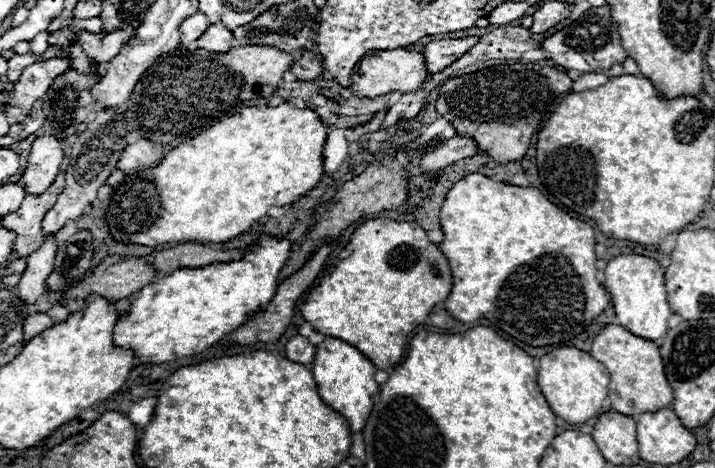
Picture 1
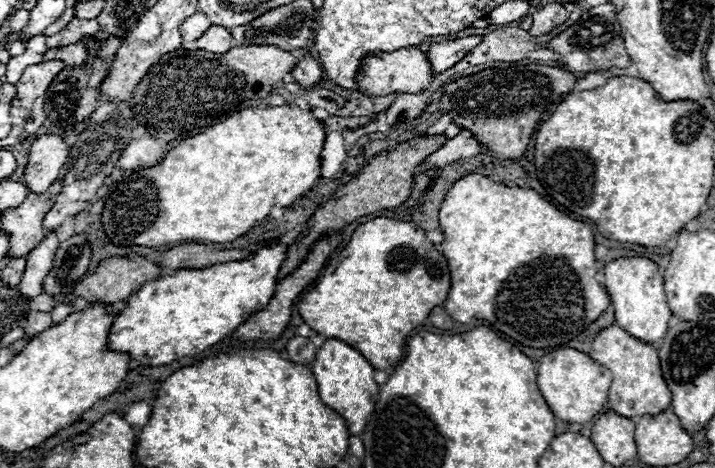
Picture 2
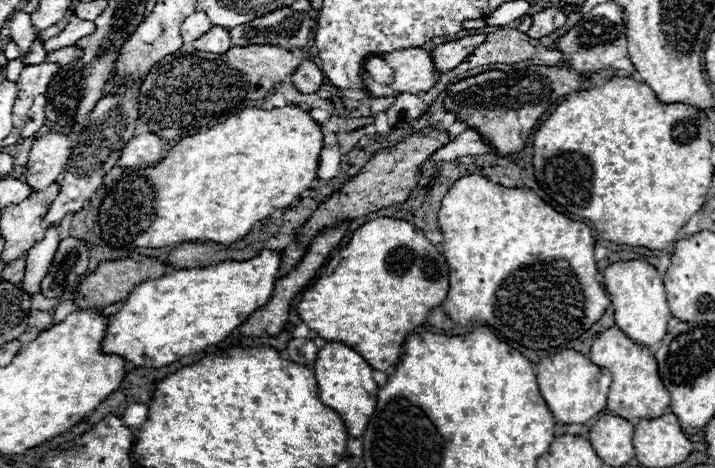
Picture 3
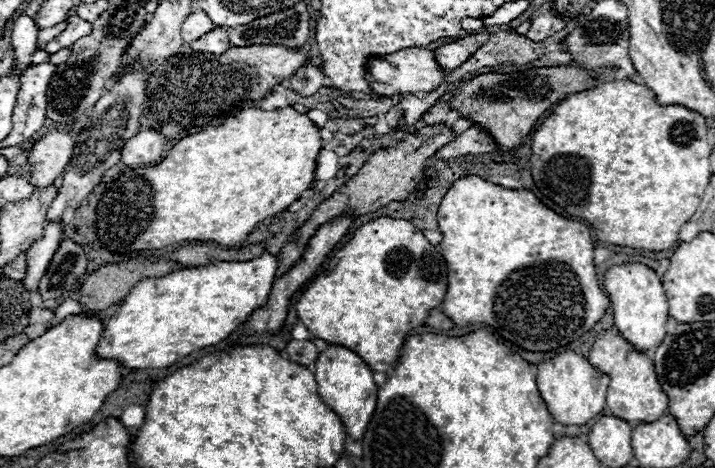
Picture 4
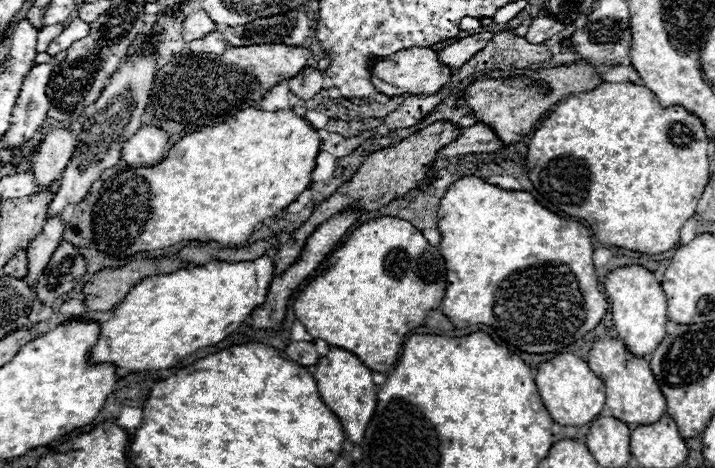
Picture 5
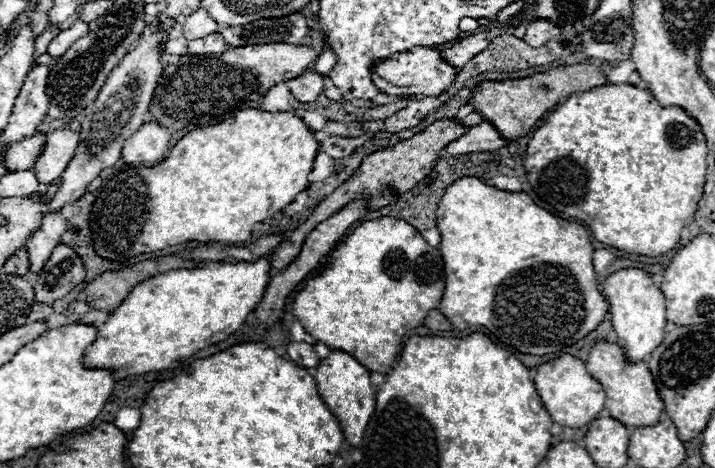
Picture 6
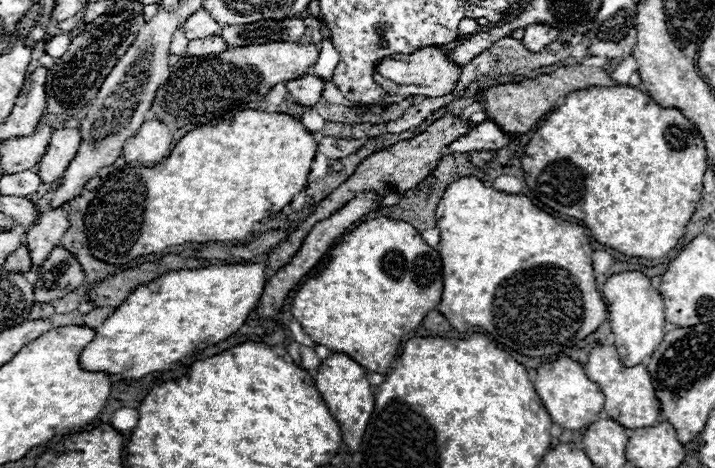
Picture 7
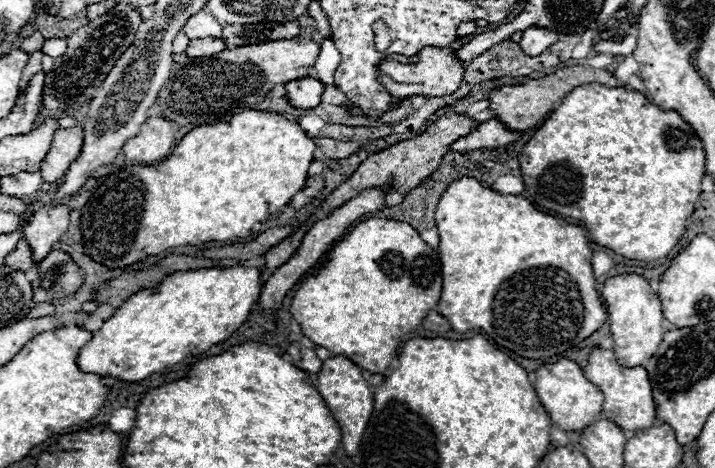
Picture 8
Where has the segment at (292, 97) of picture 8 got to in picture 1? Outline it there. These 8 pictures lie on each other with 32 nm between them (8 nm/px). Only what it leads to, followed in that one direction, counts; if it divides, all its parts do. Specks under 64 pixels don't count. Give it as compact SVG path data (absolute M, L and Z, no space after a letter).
M302 50L302 54L300 54L300 58L294 62L294 66L292 66L292 74L296 76L296 80L300 80L300 82L312 82L312 80L316 80L320 74L322 74L322 64L320 64L320 60L310 52L310 50Z

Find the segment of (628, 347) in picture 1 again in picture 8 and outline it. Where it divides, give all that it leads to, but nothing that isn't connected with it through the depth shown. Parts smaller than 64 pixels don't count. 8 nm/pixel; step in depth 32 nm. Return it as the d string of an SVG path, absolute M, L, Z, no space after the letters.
M594 350L590 354L588 366L584 368L586 378L596 384L604 394L604 418L618 424L624 432L646 430L656 424L656 406L652 400L652 388L648 380L648 372L642 366L622 368L616 364L612 350Z

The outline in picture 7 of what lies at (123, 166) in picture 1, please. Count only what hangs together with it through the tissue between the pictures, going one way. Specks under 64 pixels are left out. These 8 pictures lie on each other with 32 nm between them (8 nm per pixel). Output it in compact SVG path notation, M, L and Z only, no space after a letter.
M152 118L142 124L136 136L126 140L122 148L122 156L126 158L126 162L140 162L142 166L158 164L170 154L174 146L172 142L174 138L168 124L164 124L158 118Z

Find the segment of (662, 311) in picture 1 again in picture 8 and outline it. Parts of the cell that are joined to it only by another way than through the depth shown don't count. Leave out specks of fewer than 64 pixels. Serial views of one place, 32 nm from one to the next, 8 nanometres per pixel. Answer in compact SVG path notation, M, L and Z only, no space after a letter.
M626 274L626 276L608 278L600 294L608 312L608 324L610 324L610 332L614 340L612 350L618 364L626 368L640 366L644 360L654 356L664 336L662 304L656 292L650 288L650 282L644 280L642 276Z

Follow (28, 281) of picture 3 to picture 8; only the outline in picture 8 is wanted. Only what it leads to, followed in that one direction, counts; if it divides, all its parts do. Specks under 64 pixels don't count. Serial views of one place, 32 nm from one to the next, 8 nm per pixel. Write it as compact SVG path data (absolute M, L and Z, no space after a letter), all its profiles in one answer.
M44 204L36 208L28 222L22 224L24 238L34 250L34 262L38 264L48 256L52 246L64 236L68 228L68 206L60 204Z

